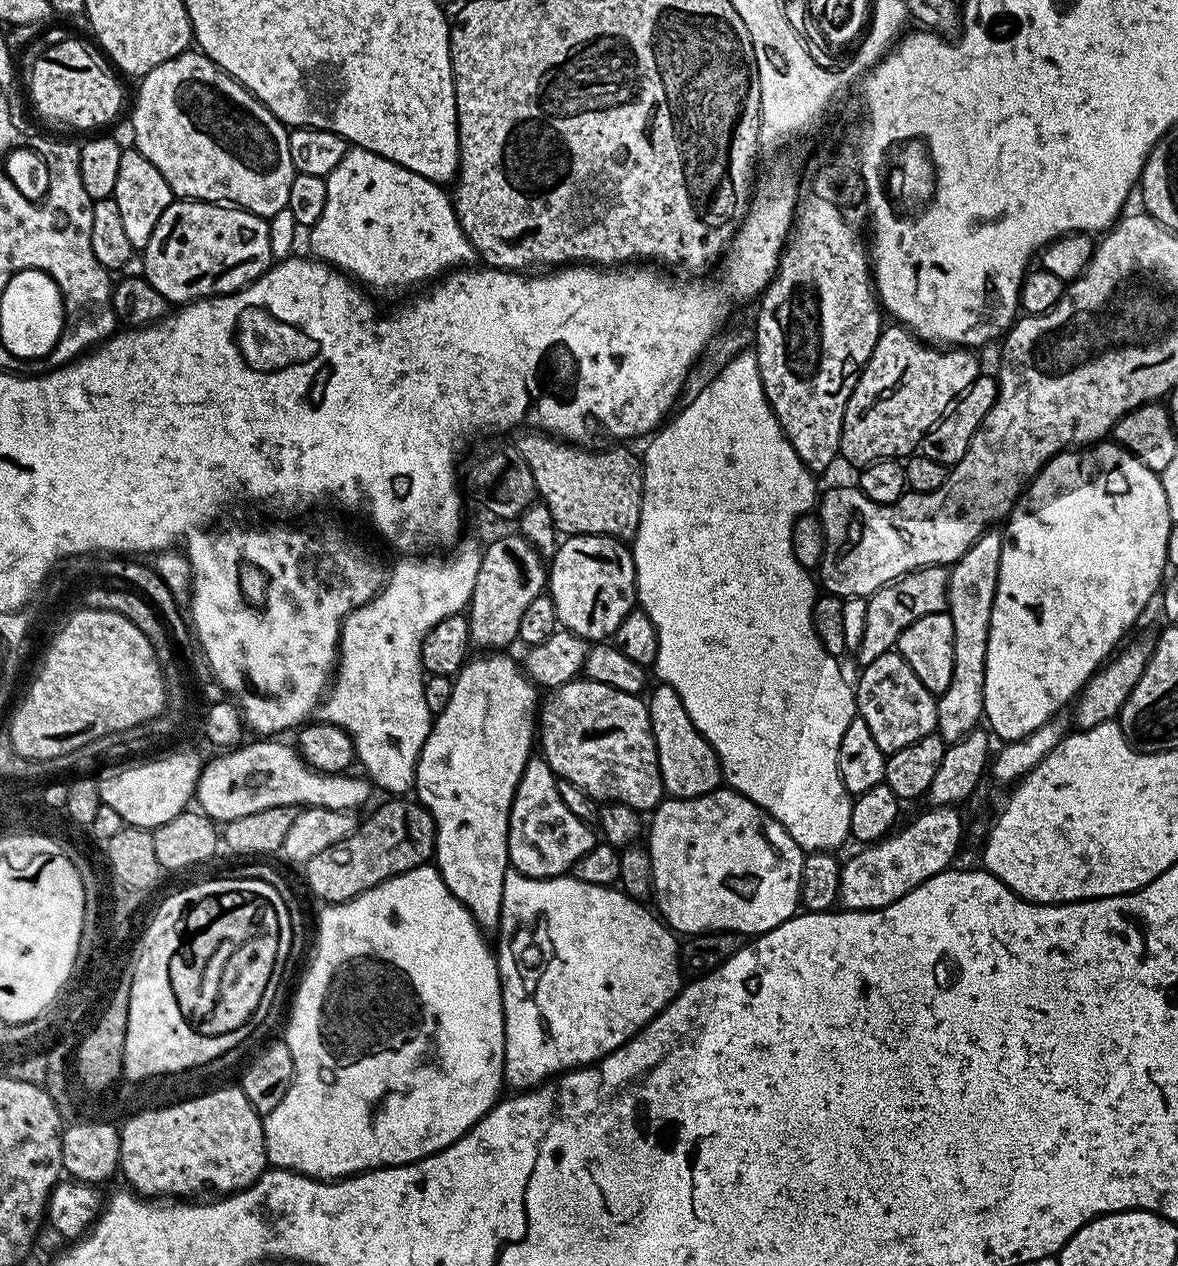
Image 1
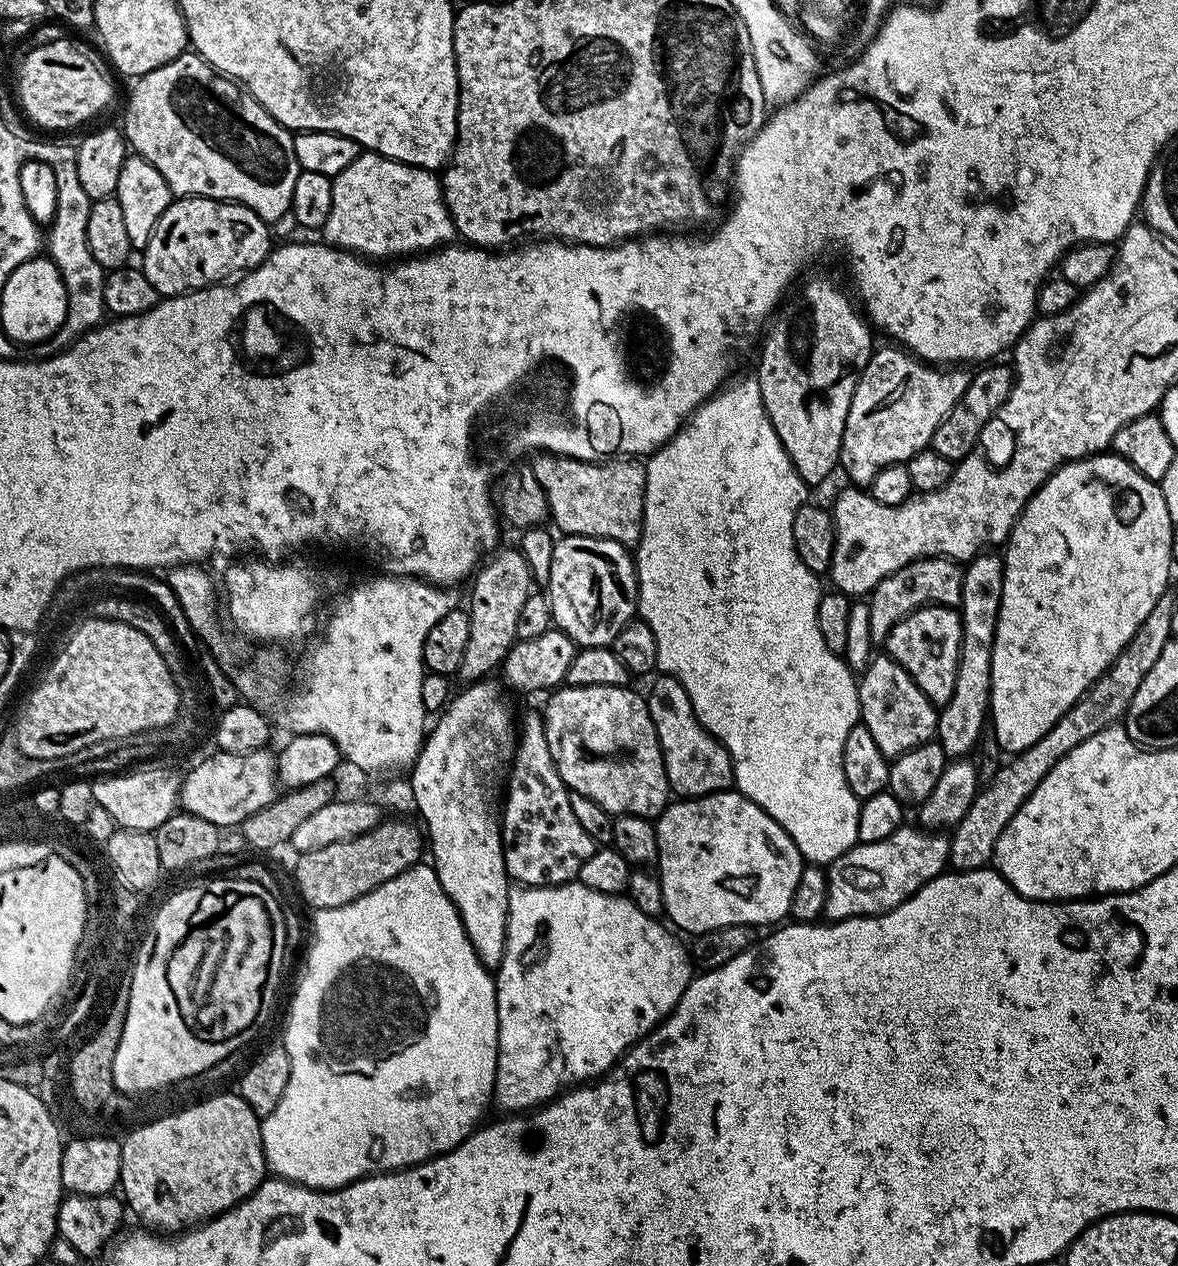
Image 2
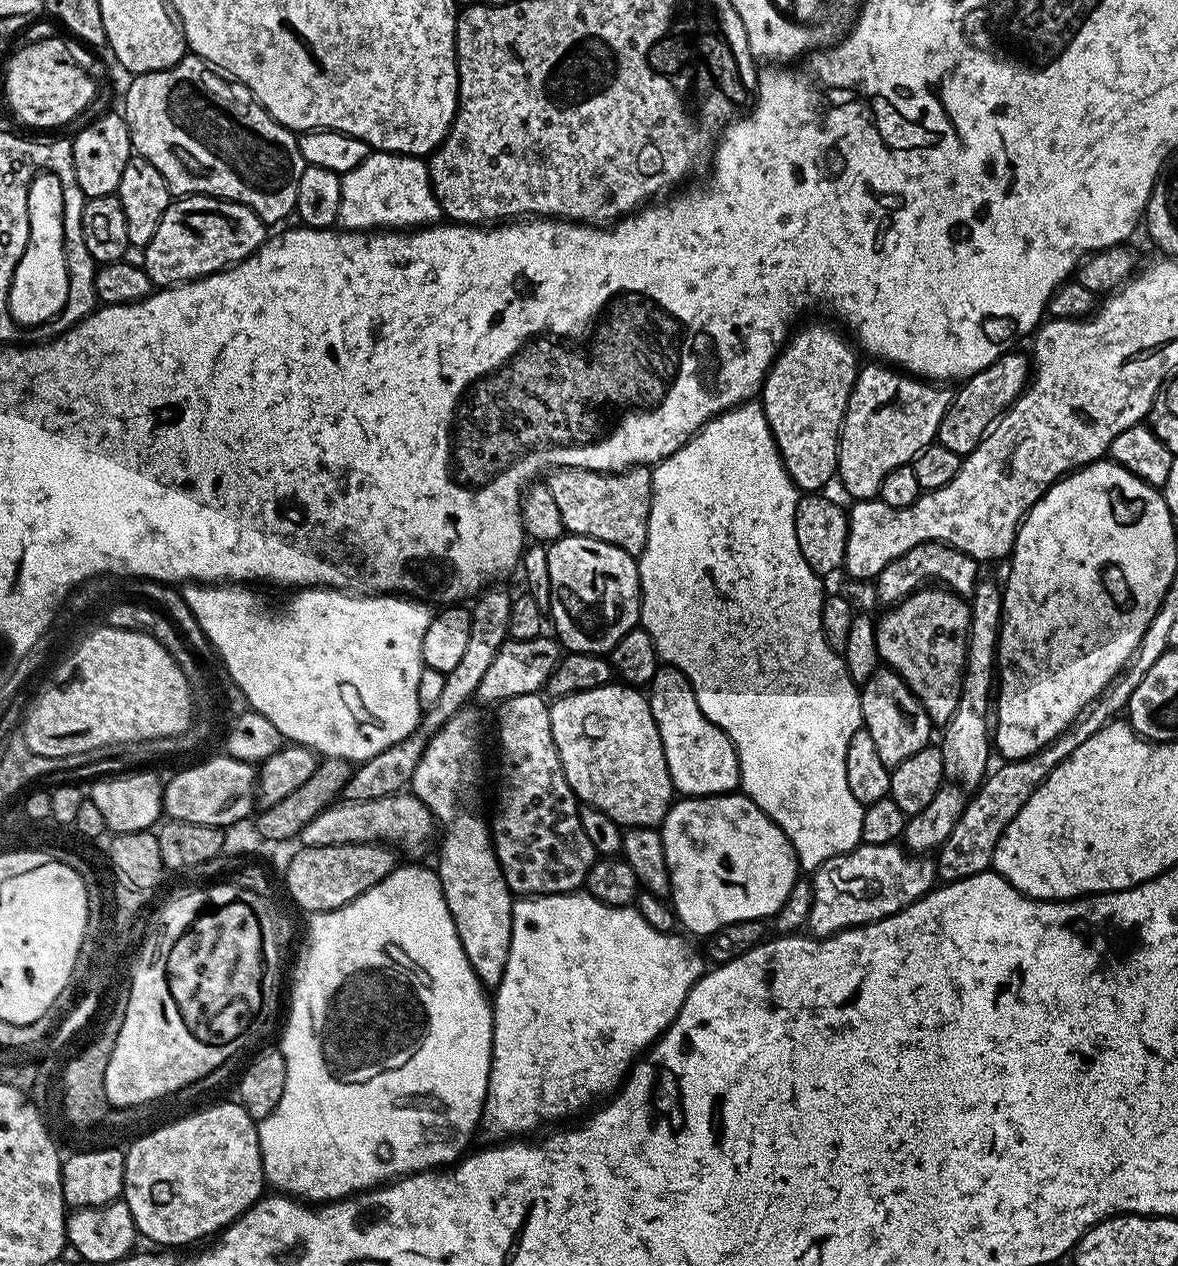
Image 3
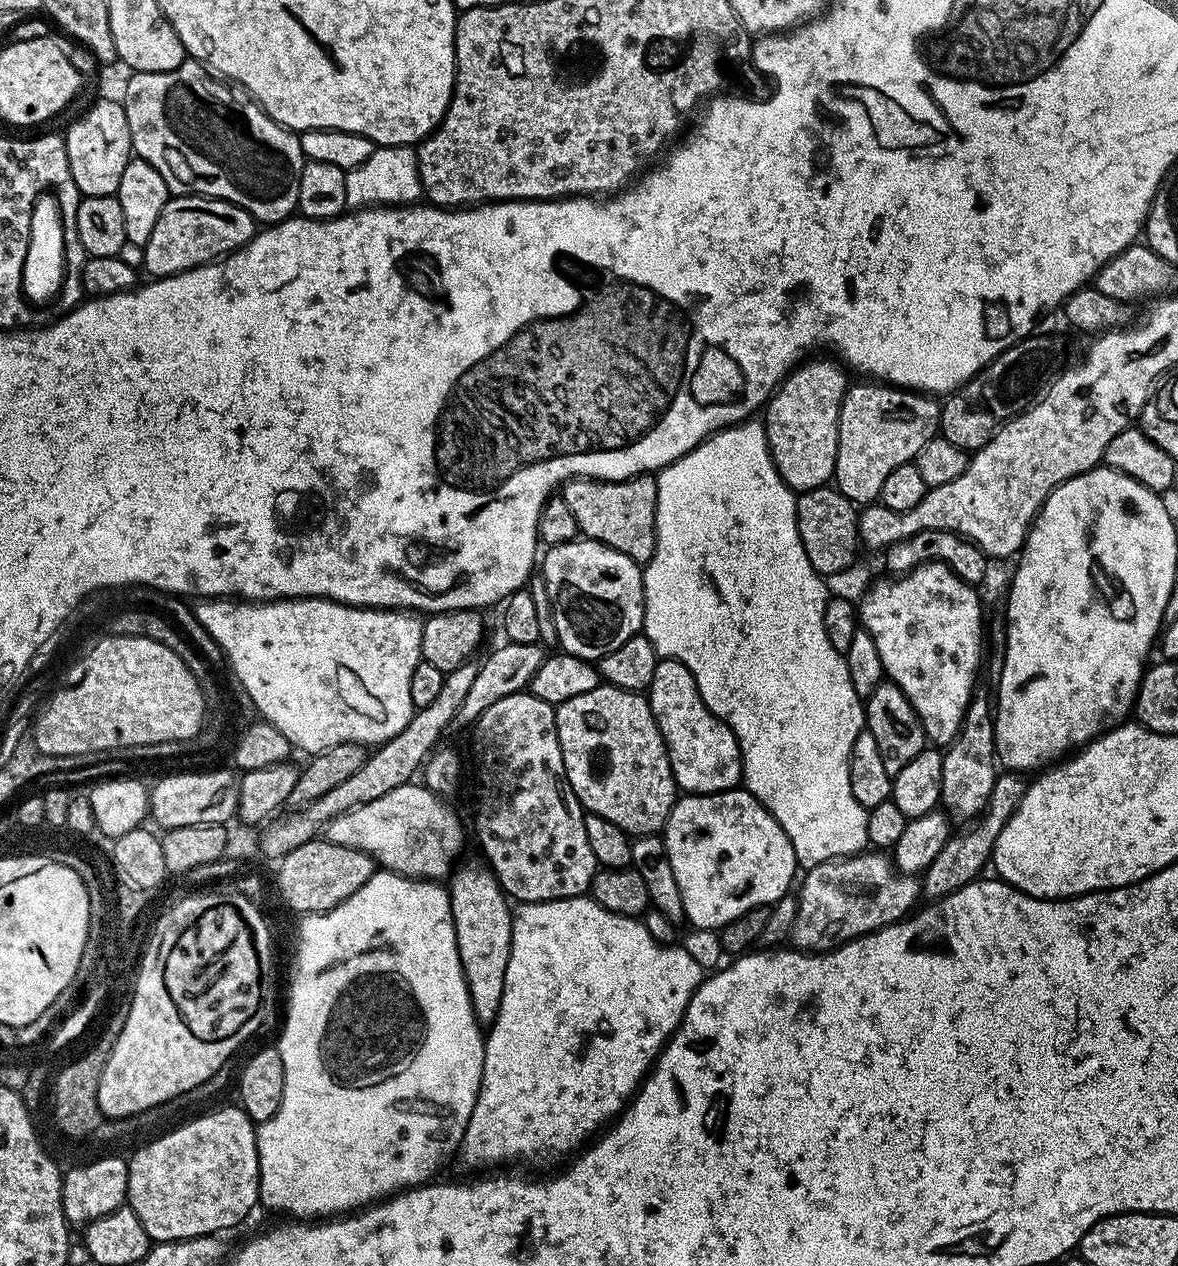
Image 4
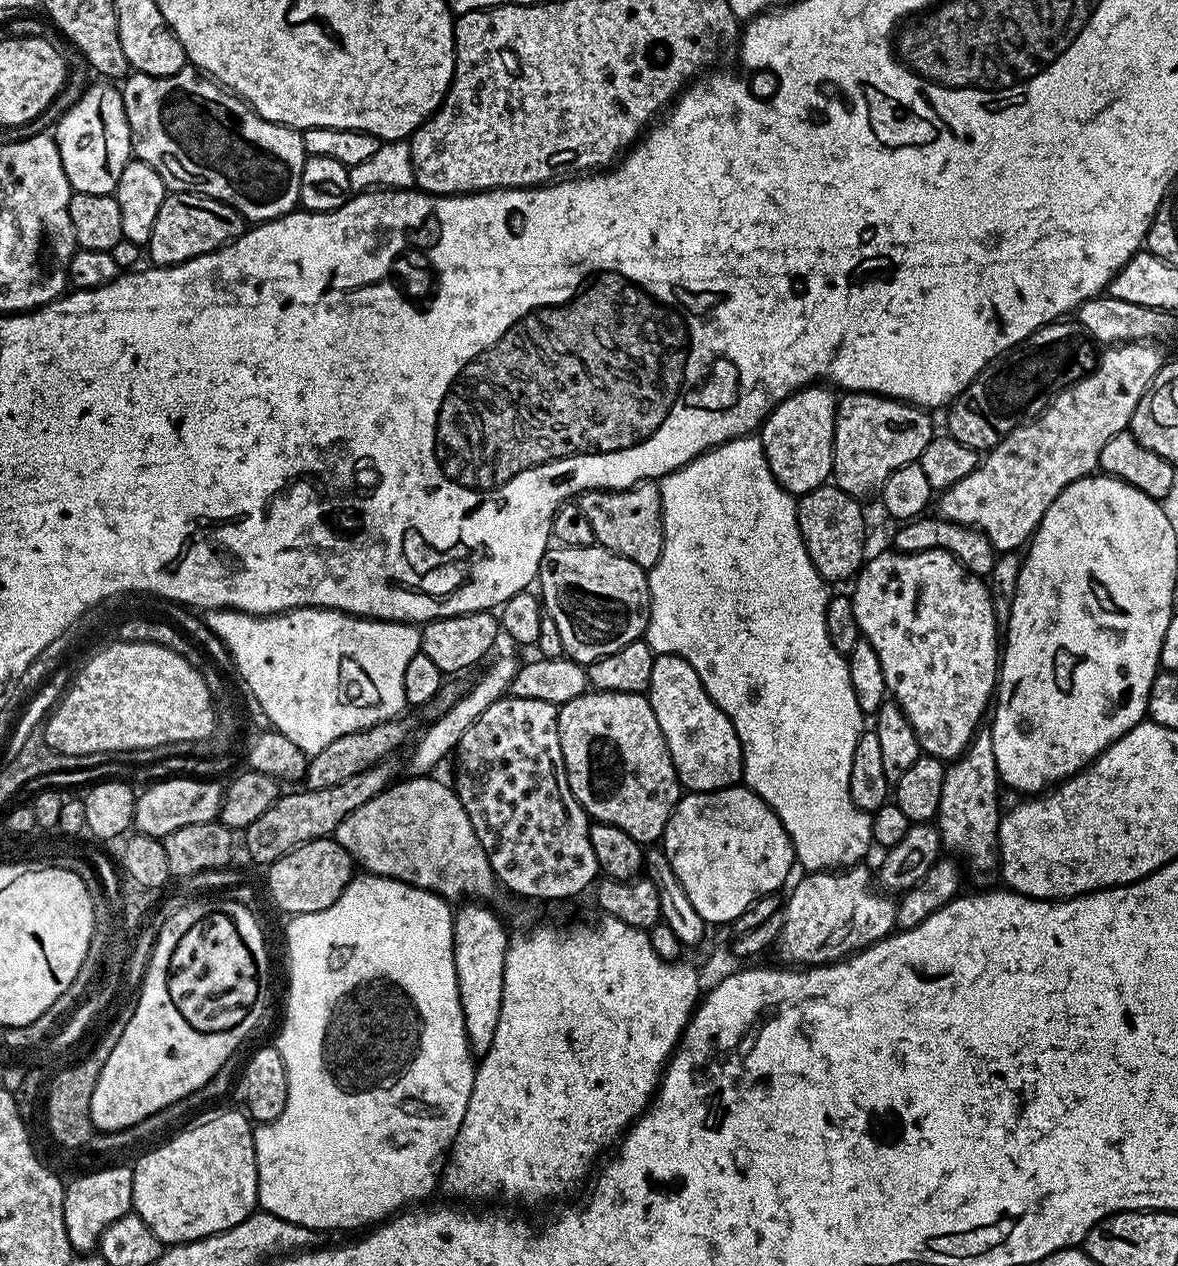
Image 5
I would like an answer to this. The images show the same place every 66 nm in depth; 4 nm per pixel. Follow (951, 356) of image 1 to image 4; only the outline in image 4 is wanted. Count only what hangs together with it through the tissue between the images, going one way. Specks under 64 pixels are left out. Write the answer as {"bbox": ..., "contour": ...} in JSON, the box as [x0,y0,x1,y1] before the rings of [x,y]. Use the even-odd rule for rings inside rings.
{"bbox":[834,382,940,506],"contour":[[[883,382],[853,383],[844,393],[840,407],[840,425],[838,426],[838,454],[836,455],[836,474],[834,487],[857,506],[868,506],[879,501],[880,491],[886,483],[886,477],[898,466],[915,461],[918,450],[926,446],[938,434],[940,427],[939,403],[935,404],[931,395],[907,388],[897,388]]]}

